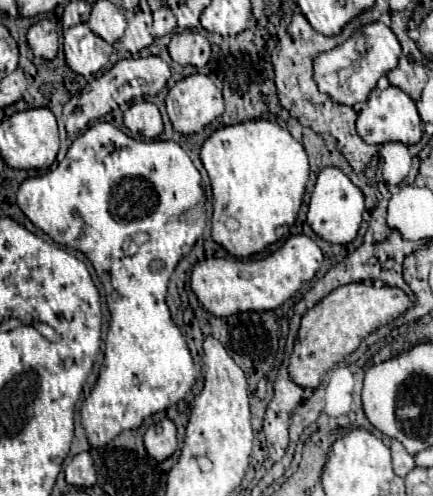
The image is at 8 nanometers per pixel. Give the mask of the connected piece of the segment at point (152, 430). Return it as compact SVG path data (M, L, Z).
M166 417L160 419L158 423L152 423L144 433L144 445L152 459L156 461L168 459L178 447L176 425Z

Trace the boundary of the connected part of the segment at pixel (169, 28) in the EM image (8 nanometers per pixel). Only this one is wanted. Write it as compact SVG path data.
M164 5L158 11L154 11L154 25L152 25L152 35L154 37L164 37L176 29L176 17L174 13Z

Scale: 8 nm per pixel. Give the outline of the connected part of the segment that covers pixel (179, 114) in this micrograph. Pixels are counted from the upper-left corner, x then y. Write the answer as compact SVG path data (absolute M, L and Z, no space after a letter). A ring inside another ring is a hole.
M208 75L184 77L168 91L166 111L178 133L198 133L224 113L222 91Z

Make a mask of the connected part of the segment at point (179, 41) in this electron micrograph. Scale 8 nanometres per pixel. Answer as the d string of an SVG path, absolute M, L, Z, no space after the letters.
M182 31L182 33L172 35L168 53L178 65L184 65L184 67L192 65L200 69L200 67L206 67L212 49L204 35L194 33L194 31Z

